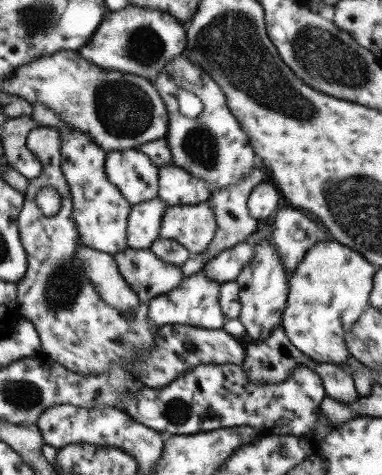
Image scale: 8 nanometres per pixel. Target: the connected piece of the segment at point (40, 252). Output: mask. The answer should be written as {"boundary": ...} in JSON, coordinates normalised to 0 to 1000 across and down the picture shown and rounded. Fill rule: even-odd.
{"boundary":[[[86,263],[71,284],[71,309],[113,343],[107,366],[92,377],[76,379],[65,427],[47,455],[47,484],[52,505],[71,533],[71,573],[45,598],[45,629],[58,669],[76,672],[107,718],[107,743],[131,752],[170,775],[207,787],[262,787],[285,779],[291,764],[309,764],[327,777],[348,768],[348,754],[364,754],[385,733],[406,728],[406,703],[414,691],[387,680],[387,638],[364,636],[359,648],[340,667],[325,667],[317,657],[264,632],[259,615],[238,598],[238,589],[223,577],[212,560],[212,543],[202,543],[202,528],[215,520],[207,505],[202,472],[191,463],[191,425],[181,387],[170,381],[160,356],[160,297],[157,280],[144,269]],[[113,394],[139,394],[160,408],[160,440],[147,453],[120,457],[92,427],[92,408]]]}

